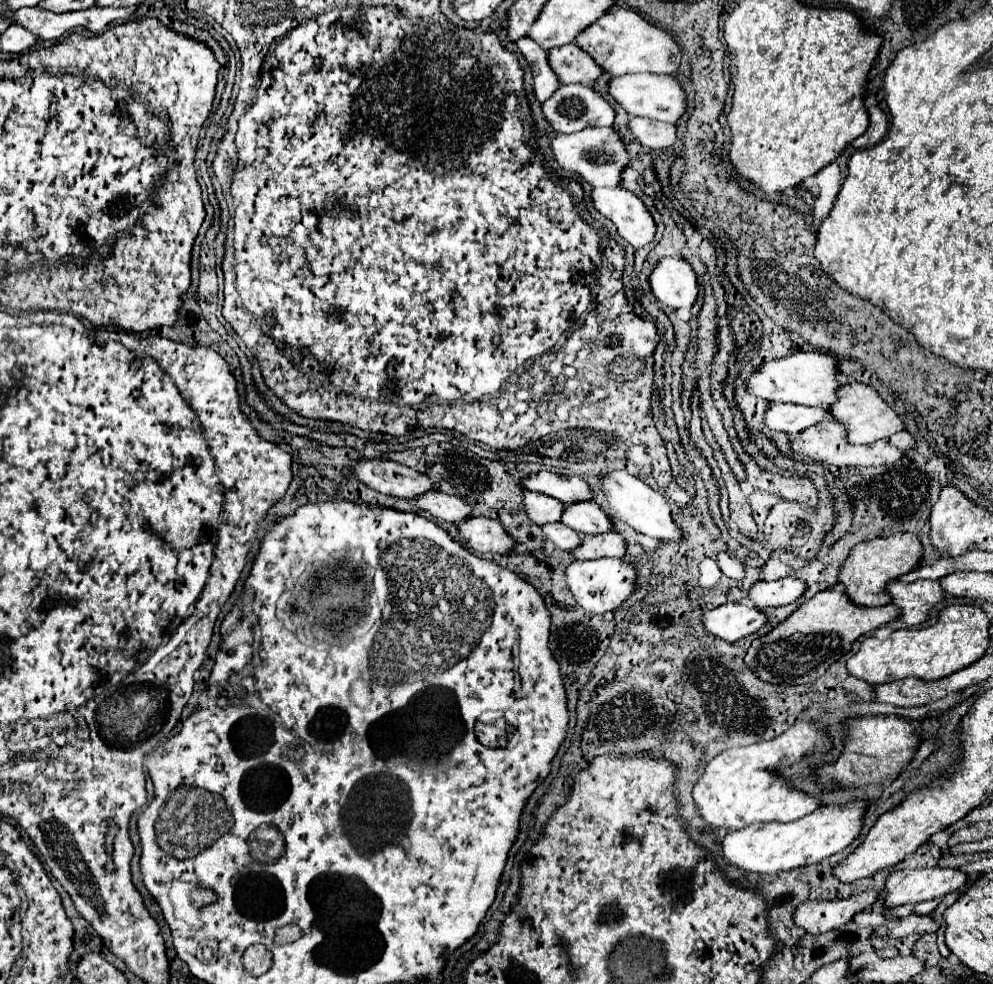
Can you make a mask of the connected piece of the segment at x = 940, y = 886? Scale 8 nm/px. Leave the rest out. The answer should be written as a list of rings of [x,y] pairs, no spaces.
[[[903,869],[893,871],[885,883],[885,907],[897,907],[907,903],[921,903],[929,899],[941,899],[943,895],[963,887],[965,873],[957,869]]]

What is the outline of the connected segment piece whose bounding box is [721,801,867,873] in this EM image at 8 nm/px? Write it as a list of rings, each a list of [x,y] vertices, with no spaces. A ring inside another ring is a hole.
[[[865,801],[847,803],[843,807],[823,807],[789,823],[755,823],[741,831],[725,835],[723,861],[749,873],[781,873],[803,865],[819,863],[821,859],[845,849],[861,831]]]

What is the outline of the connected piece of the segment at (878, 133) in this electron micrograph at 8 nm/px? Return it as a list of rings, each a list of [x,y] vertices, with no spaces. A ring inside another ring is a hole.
[[[869,107],[867,111],[869,111],[869,127],[861,137],[857,137],[853,141],[855,149],[873,147],[875,143],[885,139],[885,135],[887,135],[887,117],[885,117],[885,113],[879,107]]]

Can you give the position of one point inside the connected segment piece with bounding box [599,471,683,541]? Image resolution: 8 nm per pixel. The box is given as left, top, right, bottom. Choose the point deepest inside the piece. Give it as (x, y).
(631, 500)

